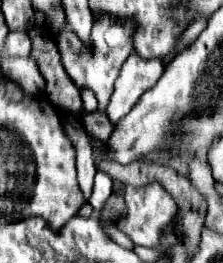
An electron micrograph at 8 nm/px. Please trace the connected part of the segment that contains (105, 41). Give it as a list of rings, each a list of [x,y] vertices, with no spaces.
[[[100,18],[96,22],[96,26],[92,28],[92,50],[88,50],[88,46],[84,46],[80,42],[80,38],[76,38],[76,34],[72,34],[72,30],[66,26],[62,30],[62,34],[58,34],[58,50],[62,54],[62,64],[68,72],[68,76],[74,80],[74,84],[78,88],[88,86],[90,90],[94,90],[96,98],[98,98],[98,110],[106,110],[110,96],[114,92],[114,82],[118,78],[118,72],[122,68],[122,64],[126,62],[126,58],[132,54],[134,46],[132,46],[132,22],[124,22],[124,20],[114,20],[114,18]]]

